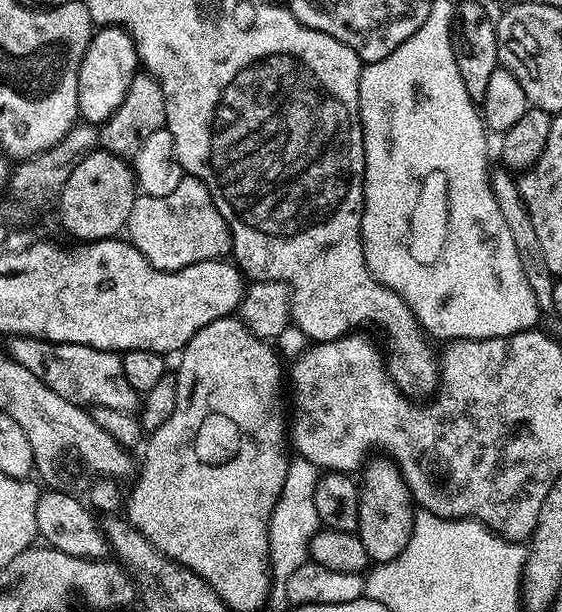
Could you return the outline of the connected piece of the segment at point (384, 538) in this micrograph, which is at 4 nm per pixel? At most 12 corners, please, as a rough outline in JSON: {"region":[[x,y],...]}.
{"region":[[389,456],[361,467],[358,539],[375,562],[408,544],[416,503]]}

